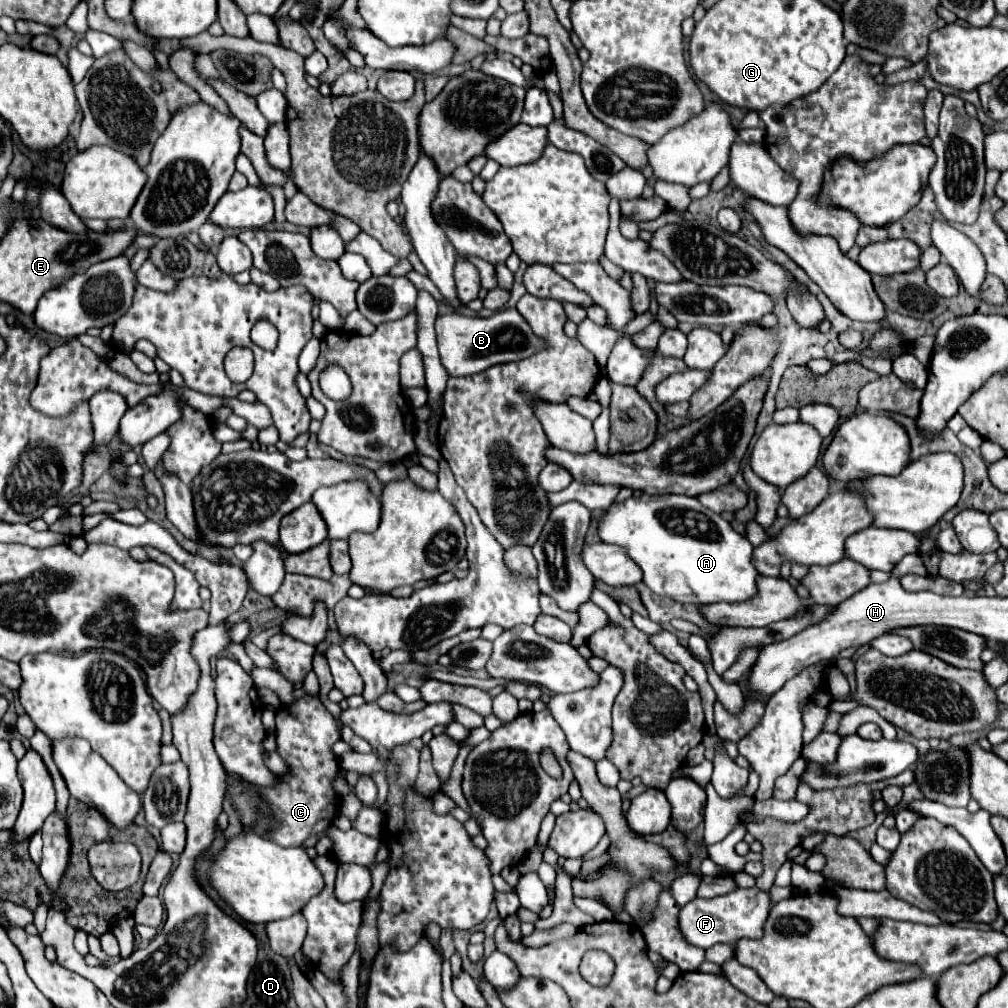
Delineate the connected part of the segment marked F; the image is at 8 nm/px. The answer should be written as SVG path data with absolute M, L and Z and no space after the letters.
M739 887L727 895L719 895L713 899L701 899L701 897L693 899L685 907L681 907L679 927L691 945L703 949L709 949L717 943L735 945L743 937L749 939L763 937L769 911L771 911L771 895L767 891L759 891L757 887L749 887L749 889Z

